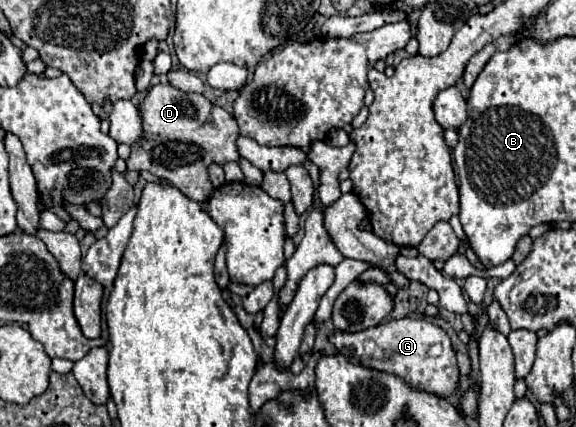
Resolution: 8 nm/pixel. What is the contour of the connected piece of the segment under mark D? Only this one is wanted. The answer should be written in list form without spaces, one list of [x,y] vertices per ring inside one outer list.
[[[159,83],[149,89],[141,105],[141,117],[145,135],[131,145],[131,157],[127,159],[129,171],[149,171],[163,177],[193,201],[205,201],[211,195],[207,173],[211,163],[225,165],[229,161],[239,163],[241,159],[237,149],[239,125],[235,117],[199,93],[185,93],[173,85]]]

